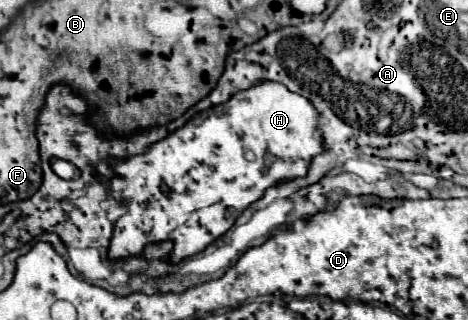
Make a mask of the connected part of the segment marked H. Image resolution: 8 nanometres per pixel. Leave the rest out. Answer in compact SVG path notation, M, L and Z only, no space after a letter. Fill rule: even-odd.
M262 80L250 86L250 90L240 90L234 94L230 102L222 102L222 106L212 106L210 110L200 112L198 120L188 120L182 128L176 128L166 138L158 140L148 152L136 154L132 158L108 158L108 172L98 176L108 186L110 196L128 208L128 212L114 222L108 258L118 260L142 256L144 246L158 244L160 240L170 240L174 244L172 252L168 254L170 264L178 264L184 258L202 252L214 240L224 236L232 228L236 216L244 212L252 202L262 198L266 188L280 186L308 174L314 156L324 152L324 142L318 126L320 114L314 110L314 106L310 106L308 98L286 90L282 82ZM246 150L254 154L254 160L244 158Z

